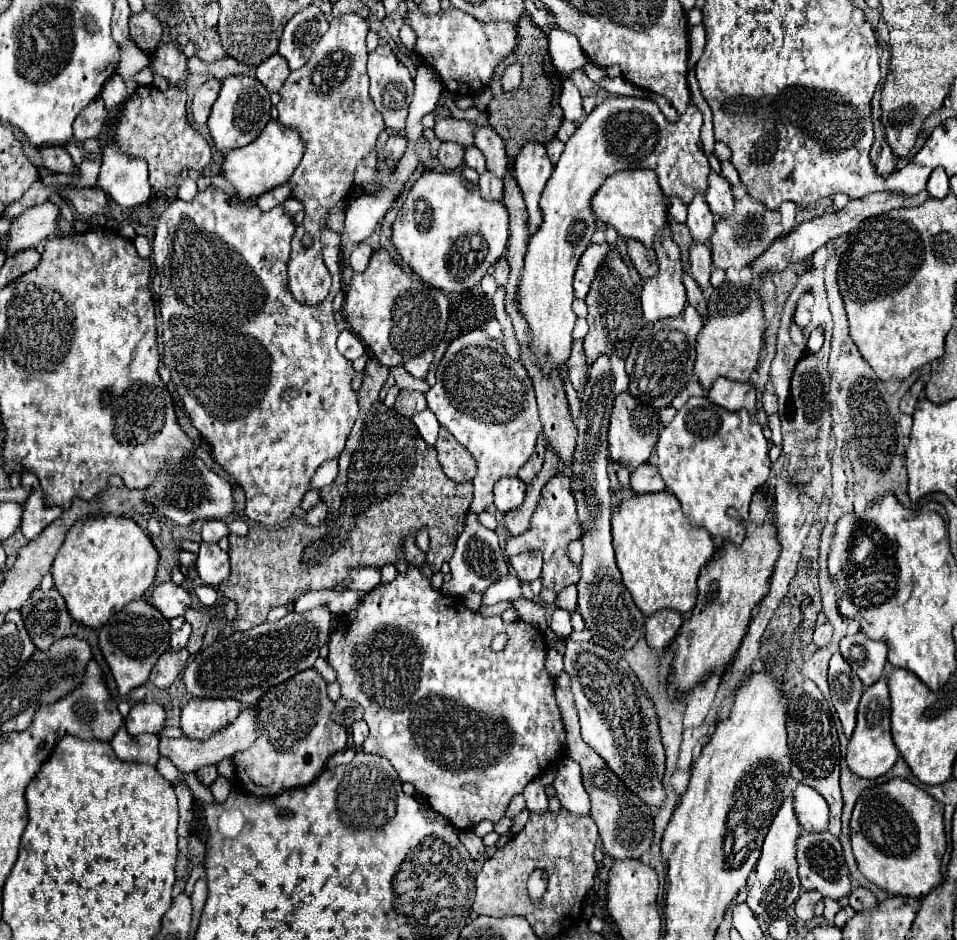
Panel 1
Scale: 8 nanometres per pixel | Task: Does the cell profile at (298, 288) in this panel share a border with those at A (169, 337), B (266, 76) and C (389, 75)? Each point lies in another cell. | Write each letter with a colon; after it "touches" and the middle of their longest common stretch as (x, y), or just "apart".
A: touches (324, 264)
B: touches (285, 80)
C: touches (370, 95)

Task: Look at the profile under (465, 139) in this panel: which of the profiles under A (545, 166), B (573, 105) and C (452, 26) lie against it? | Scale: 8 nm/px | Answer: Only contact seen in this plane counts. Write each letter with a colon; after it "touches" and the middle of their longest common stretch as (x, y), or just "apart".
A: apart
B: apart
C: apart

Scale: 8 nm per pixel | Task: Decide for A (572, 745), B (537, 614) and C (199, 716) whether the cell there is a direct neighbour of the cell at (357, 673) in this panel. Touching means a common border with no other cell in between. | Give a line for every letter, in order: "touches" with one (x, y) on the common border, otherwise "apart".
A: touches (560, 716)
B: touches (530, 624)
C: apart

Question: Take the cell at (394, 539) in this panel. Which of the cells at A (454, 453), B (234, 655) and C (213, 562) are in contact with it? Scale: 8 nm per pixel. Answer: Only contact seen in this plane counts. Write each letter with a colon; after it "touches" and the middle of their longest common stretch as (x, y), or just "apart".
A: touches (444, 471)
B: touches (251, 628)
C: touches (229, 570)

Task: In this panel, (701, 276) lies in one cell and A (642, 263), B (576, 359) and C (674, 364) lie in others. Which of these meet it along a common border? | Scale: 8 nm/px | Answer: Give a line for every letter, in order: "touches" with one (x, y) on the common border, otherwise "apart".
A: apart
B: apart
C: apart

